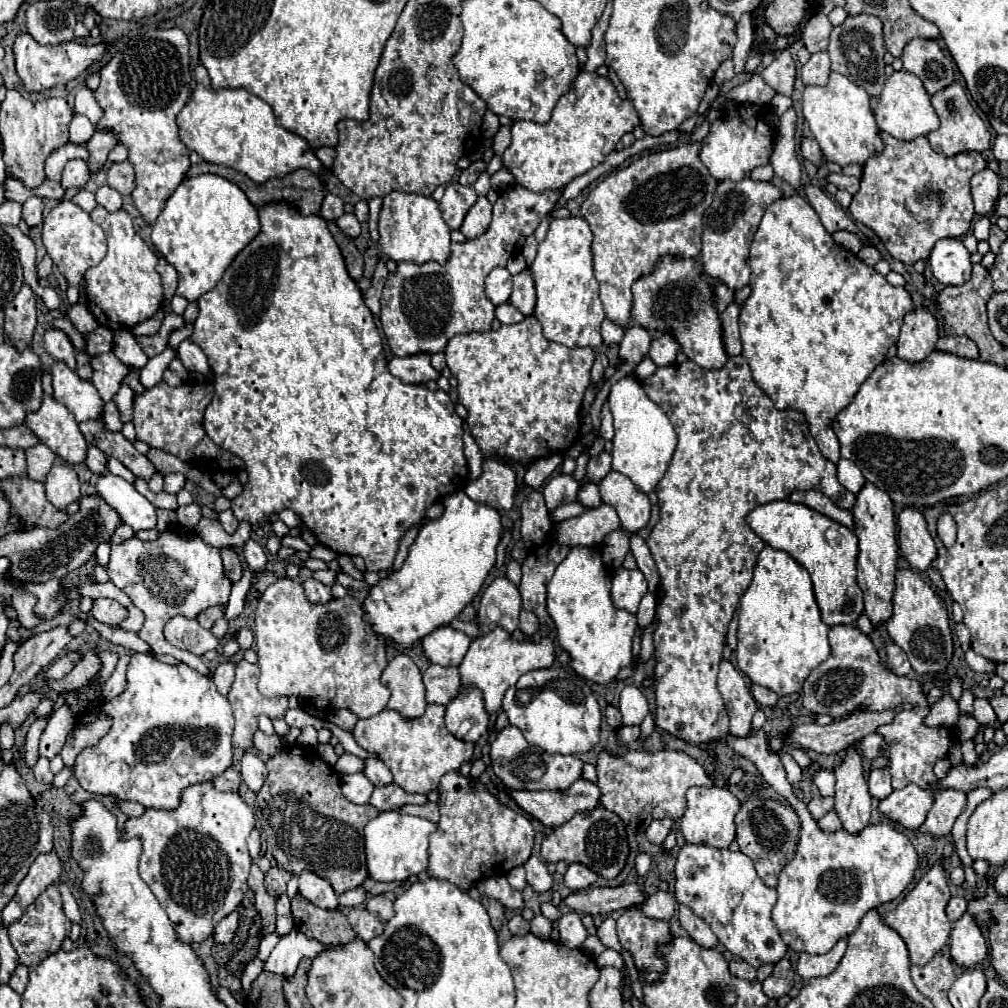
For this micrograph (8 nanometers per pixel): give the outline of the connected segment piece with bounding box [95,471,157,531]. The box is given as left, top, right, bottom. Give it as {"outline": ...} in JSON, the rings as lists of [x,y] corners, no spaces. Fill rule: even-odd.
{"outline":[[[105,471],[97,481],[97,495],[117,511],[121,521],[135,531],[139,529],[155,529],[155,507],[135,491],[135,487],[115,475]]]}

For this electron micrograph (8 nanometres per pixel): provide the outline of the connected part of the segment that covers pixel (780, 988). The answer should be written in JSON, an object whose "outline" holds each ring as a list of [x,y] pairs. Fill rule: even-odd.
{"outline":[[[783,957],[773,967],[773,973],[763,981],[763,993],[769,999],[779,999],[779,997],[787,995],[789,989],[791,989],[791,985],[793,985],[793,977],[795,977],[795,971],[793,971],[789,959]]]}

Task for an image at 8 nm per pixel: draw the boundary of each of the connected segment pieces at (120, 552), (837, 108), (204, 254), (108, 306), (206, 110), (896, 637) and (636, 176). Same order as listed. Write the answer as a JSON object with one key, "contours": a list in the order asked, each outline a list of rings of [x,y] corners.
{"contours":[[[[181,529],[161,531],[155,541],[139,541],[133,537],[119,545],[113,545],[107,573],[109,581],[125,595],[129,595],[133,605],[143,611],[145,623],[139,631],[139,637],[149,643],[155,653],[171,655],[181,663],[193,667],[195,671],[207,675],[209,667],[205,663],[199,663],[197,655],[175,647],[169,649],[169,643],[163,637],[163,625],[177,615],[195,619],[207,607],[225,607],[231,593],[231,581],[225,575],[219,549],[205,545],[195,533],[187,533],[185,539],[179,531]]],[[[831,73],[829,83],[823,87],[815,87],[815,85],[807,85],[805,93],[803,93],[803,117],[809,123],[811,135],[815,137],[815,141],[821,145],[825,161],[837,163],[841,167],[849,165],[849,163],[865,163],[865,159],[869,155],[875,155],[879,151],[883,151],[883,141],[877,135],[877,123],[873,119],[871,107],[869,107],[869,95],[863,87],[851,83],[845,75],[841,73]]],[[[209,173],[189,177],[173,191],[153,223],[151,241],[179,275],[177,295],[193,303],[221,281],[225,269],[257,233],[257,209],[245,193],[235,183]]],[[[97,205],[91,211],[91,219],[95,219],[95,223],[99,223],[103,227],[103,231],[107,235],[109,251],[97,267],[91,267],[85,273],[87,309],[93,313],[93,317],[103,327],[113,325],[113,331],[131,329],[137,323],[143,323],[149,317],[153,317],[155,311],[159,309],[159,303],[163,297],[163,287],[161,287],[161,277],[155,271],[157,255],[135,233],[131,217],[123,209],[109,213],[105,207]]],[[[197,85],[191,99],[177,115],[177,127],[179,139],[189,151],[195,151],[209,163],[237,169],[255,183],[283,177],[297,167],[305,167],[319,177],[325,175],[325,167],[321,167],[321,161],[315,157],[309,143],[277,125],[271,107],[245,89],[211,89]]],[[[899,569],[895,575],[893,617],[887,621],[887,633],[899,645],[917,673],[941,673],[953,657],[953,634],[949,627],[949,615],[939,595],[925,583],[915,571]]],[[[701,143],[679,145],[675,149],[663,149],[645,153],[635,159],[631,165],[613,171],[607,175],[597,187],[589,193],[589,197],[581,205],[581,215],[589,223],[593,233],[591,253],[593,253],[593,269],[595,279],[601,285],[601,303],[605,307],[607,319],[627,325],[631,323],[631,283],[653,271],[653,263],[657,255],[689,255],[697,257],[701,253],[701,231],[703,231],[703,213],[713,201],[713,191],[717,181],[709,175],[707,167],[699,159]]]]}

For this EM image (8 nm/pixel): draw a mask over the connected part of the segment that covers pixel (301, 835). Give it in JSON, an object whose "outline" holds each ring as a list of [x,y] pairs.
{"outline":[[[285,745],[277,755],[269,757],[267,771],[267,781],[255,799],[255,815],[263,827],[267,847],[277,865],[285,867],[285,871],[291,871],[293,875],[299,875],[305,869],[313,871],[327,879],[337,895],[363,885],[369,879],[363,827],[367,821],[377,817],[379,811],[373,805],[355,805],[347,801],[341,793],[339,775],[327,763],[323,763],[315,751],[305,751],[299,745]]]}

